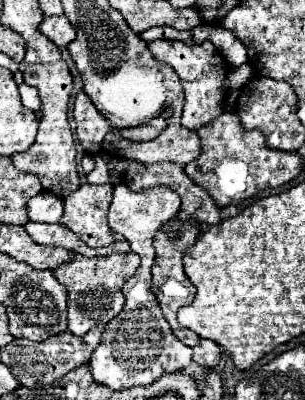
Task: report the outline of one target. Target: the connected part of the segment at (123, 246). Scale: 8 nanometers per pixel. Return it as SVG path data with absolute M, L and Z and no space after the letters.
M28 222L26 230L30 232L30 236L46 246L62 246L75 253L80 253L86 257L99 257L110 254L124 254L130 252L130 244L126 240L118 240L112 246L94 249L87 246L80 238L66 228L64 224L38 224L38 222Z

